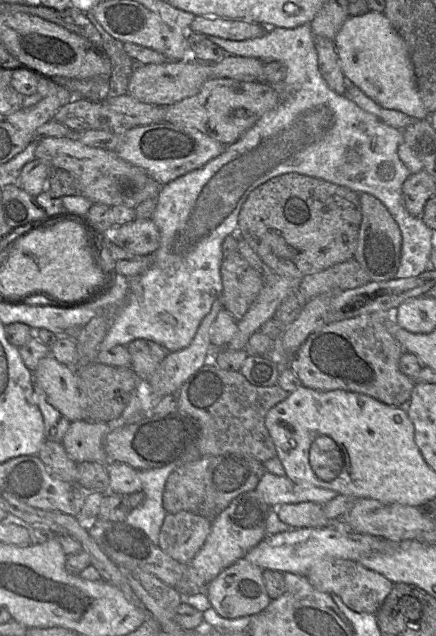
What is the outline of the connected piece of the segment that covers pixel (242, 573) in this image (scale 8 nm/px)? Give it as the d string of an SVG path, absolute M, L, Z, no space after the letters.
M244 558L222 570L205 587L205 594L215 611L222 617L234 619L253 616L264 610L271 602L262 576L262 569Z

